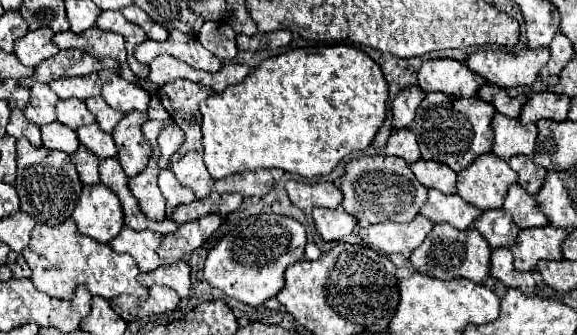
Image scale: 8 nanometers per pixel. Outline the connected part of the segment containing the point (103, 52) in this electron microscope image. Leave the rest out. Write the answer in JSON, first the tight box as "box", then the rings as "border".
{"box":[53,28,143,84],"border":[[[89,28],[81,34],[75,34],[75,32],[67,30],[67,32],[55,34],[53,44],[59,46],[61,50],[77,48],[77,50],[93,56],[95,60],[113,58],[121,64],[119,66],[119,76],[121,78],[125,78],[127,82],[133,82],[133,84],[143,84],[143,80],[137,80],[129,70],[127,52],[125,52],[125,38],[121,34],[105,32],[105,30],[99,30],[99,28]]]}

